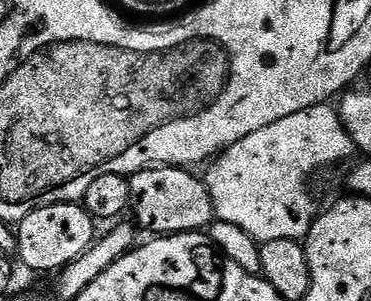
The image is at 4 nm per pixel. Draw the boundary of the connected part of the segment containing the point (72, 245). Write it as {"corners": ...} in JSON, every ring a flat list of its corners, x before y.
{"corners":[[84,204,44,205,33,209,16,226,16,256,29,269,37,273,60,271,88,251,95,240,95,219,86,211]]}

